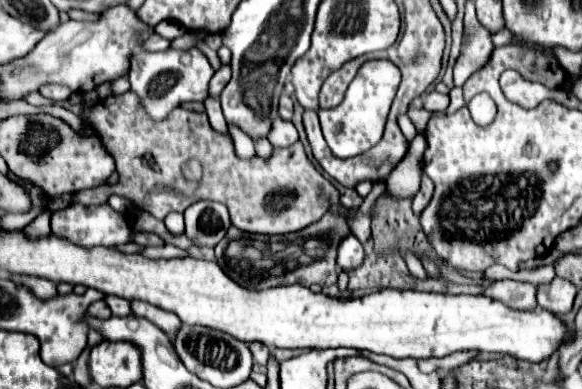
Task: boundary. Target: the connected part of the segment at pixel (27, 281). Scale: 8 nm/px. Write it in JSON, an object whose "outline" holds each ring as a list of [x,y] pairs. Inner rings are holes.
{"outline":[[[22,274],[18,276],[18,284],[30,288],[34,292],[34,296],[38,296],[40,300],[50,300],[54,296],[58,296],[58,290],[56,290],[56,282],[52,280],[44,280],[44,278],[38,278],[38,276],[28,276],[28,274]]]}

